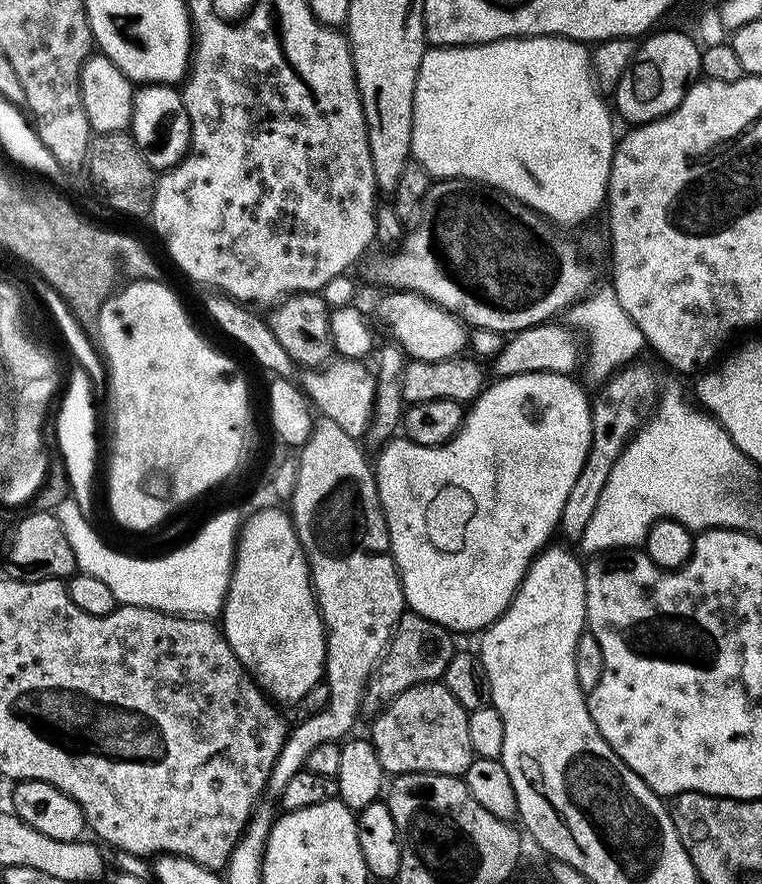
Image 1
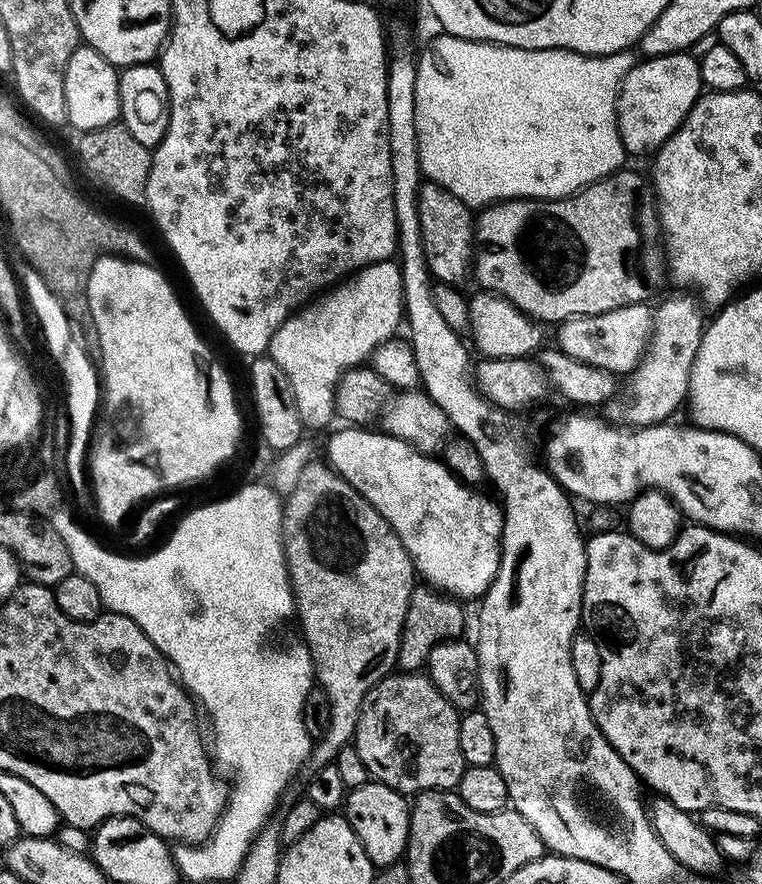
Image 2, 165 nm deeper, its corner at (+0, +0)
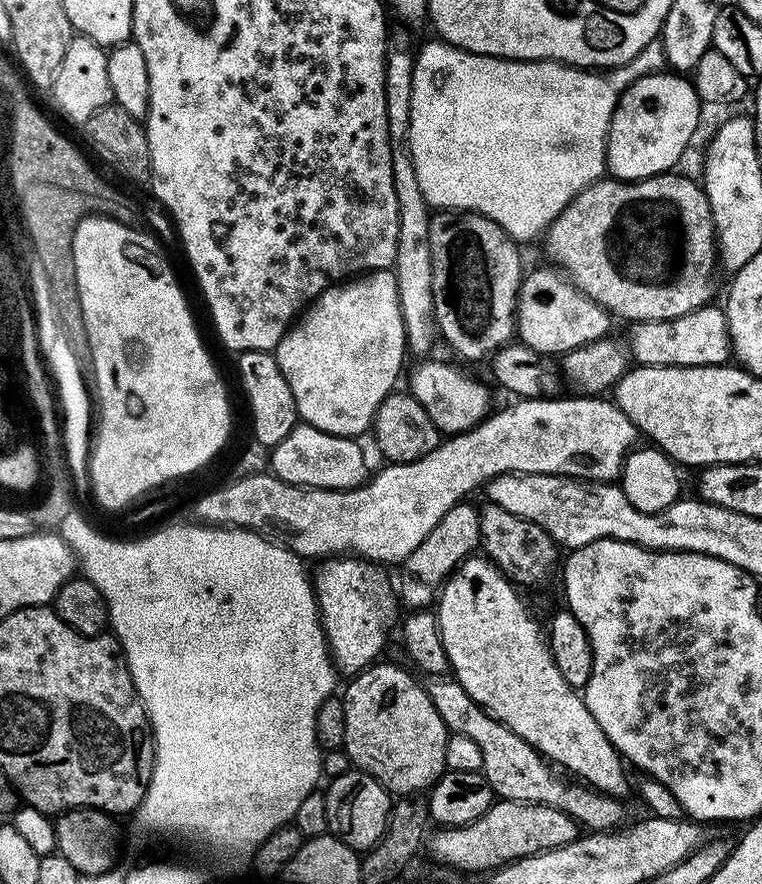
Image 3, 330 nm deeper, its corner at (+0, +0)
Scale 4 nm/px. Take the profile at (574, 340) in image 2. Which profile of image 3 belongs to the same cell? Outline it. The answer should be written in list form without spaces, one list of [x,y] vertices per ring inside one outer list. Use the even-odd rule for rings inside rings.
[[[705,306],[687,312],[673,320],[641,320],[631,325],[632,333],[626,339],[631,359],[643,366],[702,366],[723,364],[730,356],[728,320],[723,307]]]

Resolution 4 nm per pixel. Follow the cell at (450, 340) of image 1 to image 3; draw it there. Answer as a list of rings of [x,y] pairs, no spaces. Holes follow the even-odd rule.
[[[555,267],[536,268],[525,275],[516,294],[515,335],[519,343],[539,352],[541,357],[559,357],[578,346],[586,346],[609,335],[610,314],[600,304],[582,294]]]

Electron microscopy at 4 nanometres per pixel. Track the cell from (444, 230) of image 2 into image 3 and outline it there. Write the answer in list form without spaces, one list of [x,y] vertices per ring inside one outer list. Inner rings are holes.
[[[459,210],[433,211],[428,221],[428,241],[435,327],[440,327],[445,342],[462,359],[491,357],[514,336],[516,294],[522,279],[517,241],[480,212]]]

